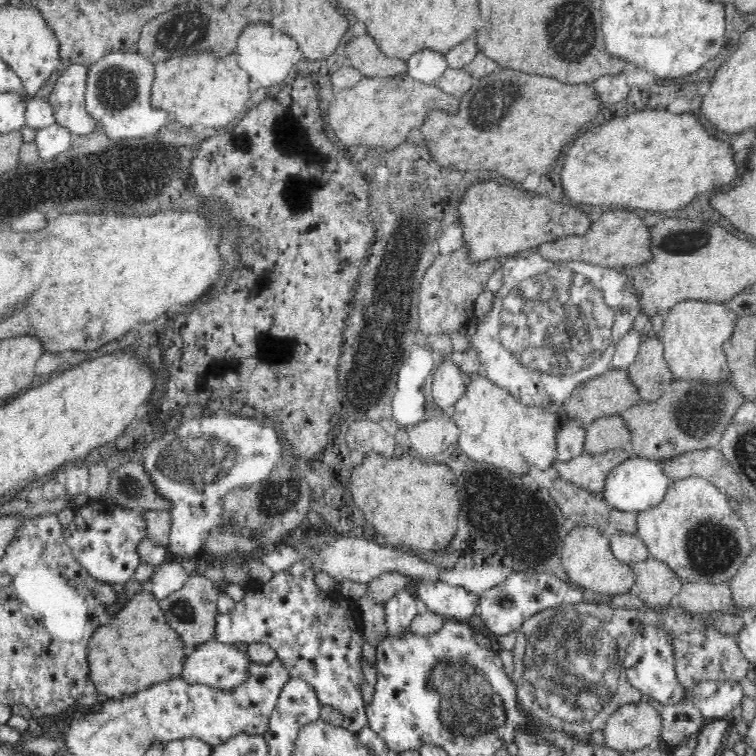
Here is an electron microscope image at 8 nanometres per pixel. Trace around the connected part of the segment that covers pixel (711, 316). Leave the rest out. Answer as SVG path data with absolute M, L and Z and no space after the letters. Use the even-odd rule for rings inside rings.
M682 300L673 304L664 315L662 339L664 354L674 377L714 380L728 371L728 357L723 344L732 330L733 320L738 316L725 303L717 301Z

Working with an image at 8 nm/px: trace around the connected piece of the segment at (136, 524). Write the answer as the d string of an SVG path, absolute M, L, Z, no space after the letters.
M120 506L114 510L102 510L102 513L90 510L86 518L84 514L78 513L75 520L62 526L62 535L71 552L90 571L92 577L123 586L140 564L135 549L138 542L146 537L146 521L138 511L122 509Z

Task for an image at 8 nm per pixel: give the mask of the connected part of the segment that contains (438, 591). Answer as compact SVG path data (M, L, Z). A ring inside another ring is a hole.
M427 581L416 584L418 600L426 608L438 612L444 618L468 621L478 612L479 596L462 586L448 582Z

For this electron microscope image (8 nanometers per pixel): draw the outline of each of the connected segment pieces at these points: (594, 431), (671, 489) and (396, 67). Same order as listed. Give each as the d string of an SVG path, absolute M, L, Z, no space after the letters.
M621 413L601 416L588 426L584 450L602 453L606 450L630 449L632 431Z
M700 475L679 478L666 489L662 502L636 513L636 536L648 547L649 556L668 564L683 582L728 582L746 558L751 540L725 493Z
M364 34L350 42L348 60L365 76L396 76L408 68L408 59L383 52L372 34Z

